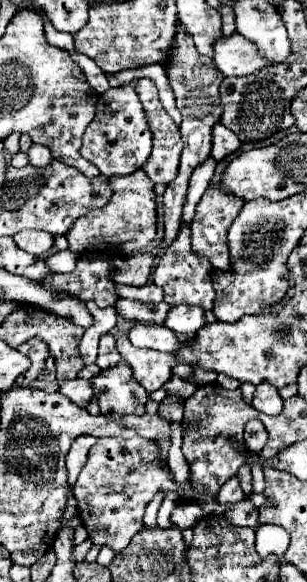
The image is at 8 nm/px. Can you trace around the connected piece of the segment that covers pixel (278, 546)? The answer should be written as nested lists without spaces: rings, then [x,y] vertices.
[[[262,525],[256,531],[256,549],[262,559],[268,555],[282,555],[288,549],[288,543],[290,535],[278,525]]]

